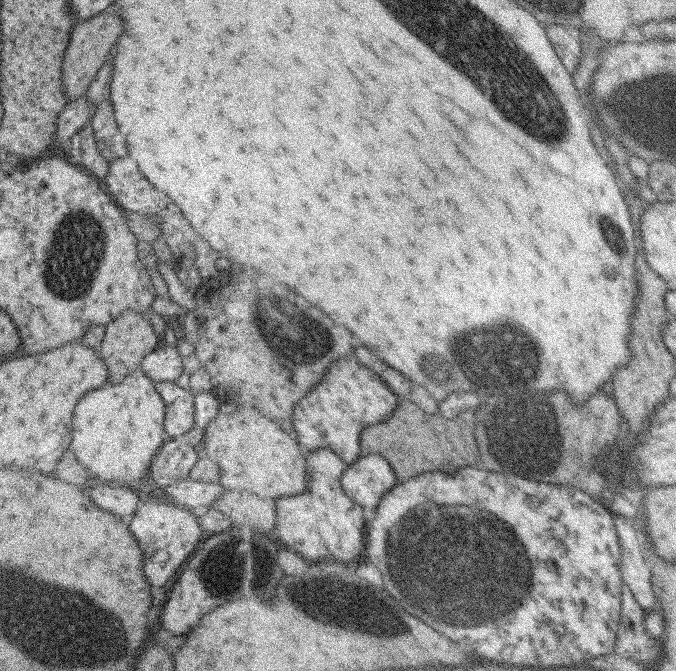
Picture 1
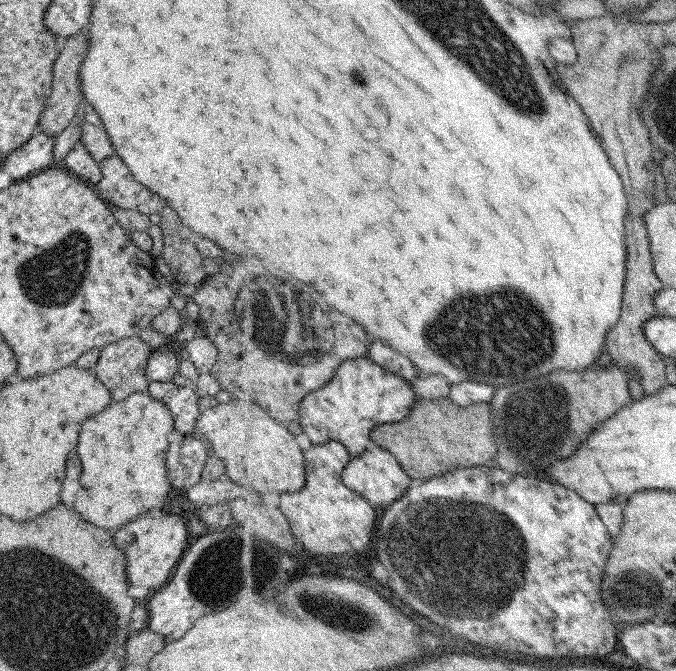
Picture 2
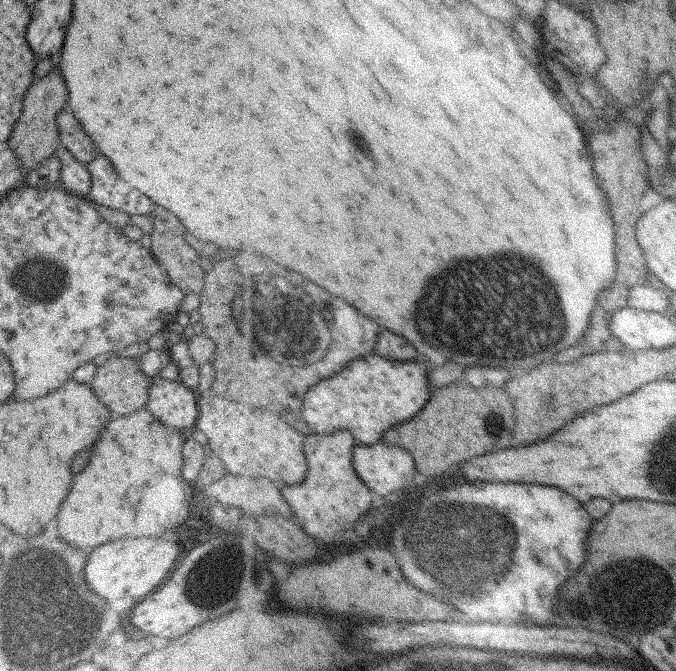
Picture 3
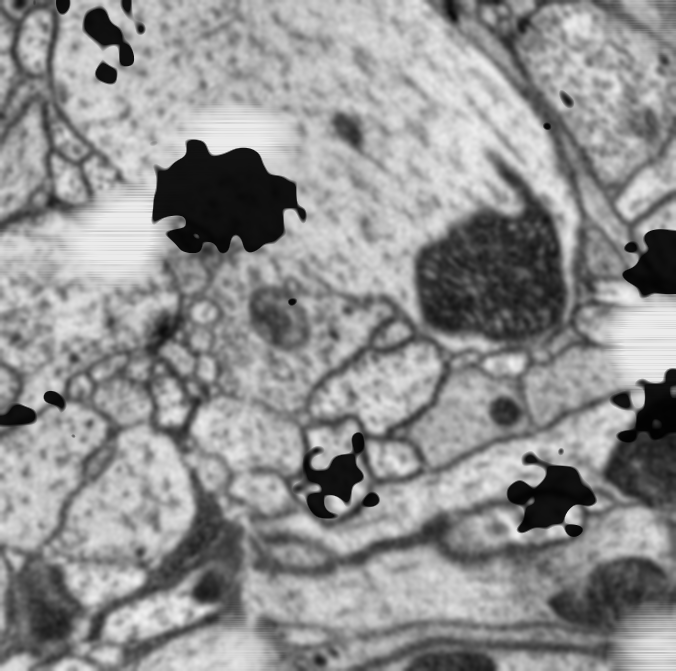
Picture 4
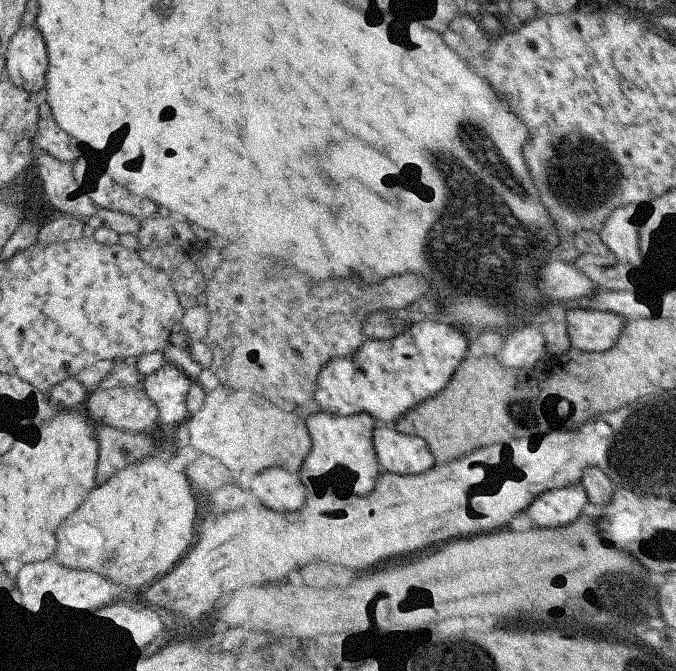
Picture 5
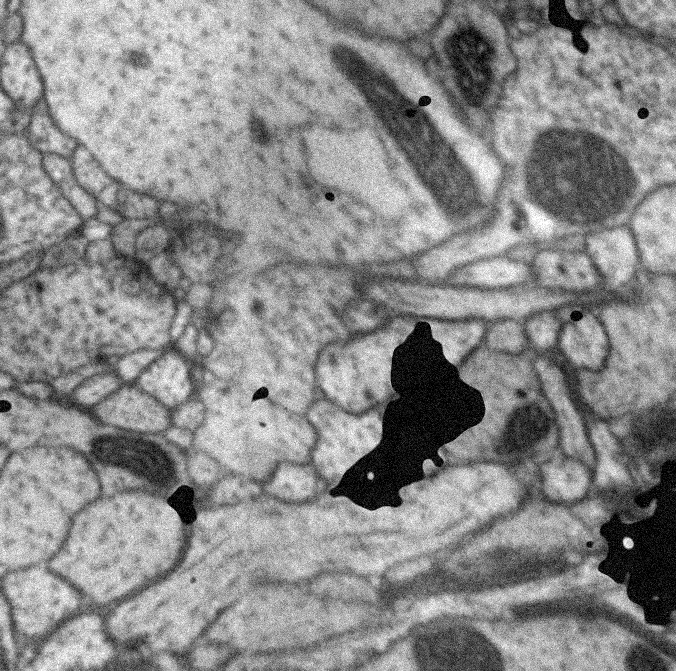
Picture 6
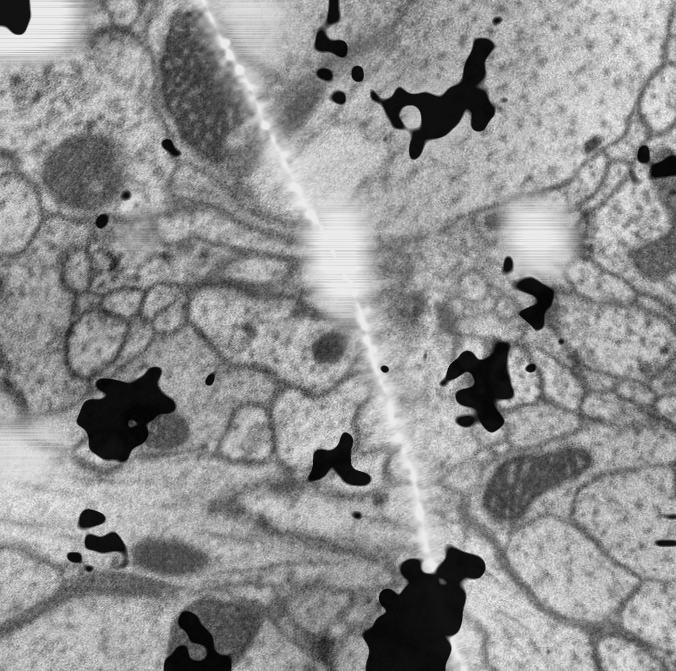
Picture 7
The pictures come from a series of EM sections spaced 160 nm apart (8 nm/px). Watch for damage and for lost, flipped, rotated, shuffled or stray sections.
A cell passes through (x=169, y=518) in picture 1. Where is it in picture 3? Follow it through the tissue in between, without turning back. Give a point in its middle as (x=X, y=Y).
(x=126, y=569)

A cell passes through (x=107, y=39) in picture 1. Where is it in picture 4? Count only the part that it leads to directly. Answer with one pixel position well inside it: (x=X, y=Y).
(x=19, y=167)

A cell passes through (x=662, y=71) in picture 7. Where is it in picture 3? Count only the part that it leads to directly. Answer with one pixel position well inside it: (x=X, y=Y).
(x=52, y=14)

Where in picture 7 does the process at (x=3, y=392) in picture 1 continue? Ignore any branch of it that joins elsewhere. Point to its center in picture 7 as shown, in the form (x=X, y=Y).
(x=636, y=515)

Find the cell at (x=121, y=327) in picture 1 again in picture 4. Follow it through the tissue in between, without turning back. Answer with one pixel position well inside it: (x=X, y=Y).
(x=125, y=403)

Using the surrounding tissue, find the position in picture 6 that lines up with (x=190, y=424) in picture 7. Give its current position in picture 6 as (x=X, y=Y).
(x=481, y=433)

